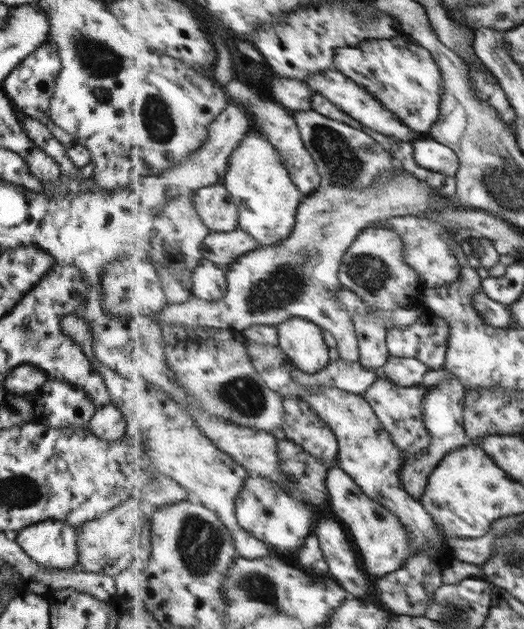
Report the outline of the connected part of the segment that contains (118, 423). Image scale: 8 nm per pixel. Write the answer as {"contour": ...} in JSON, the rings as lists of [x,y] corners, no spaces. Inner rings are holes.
{"contour":[[[109,402],[94,411],[86,429],[100,440],[118,440],[125,431],[124,419],[121,412]]]}

